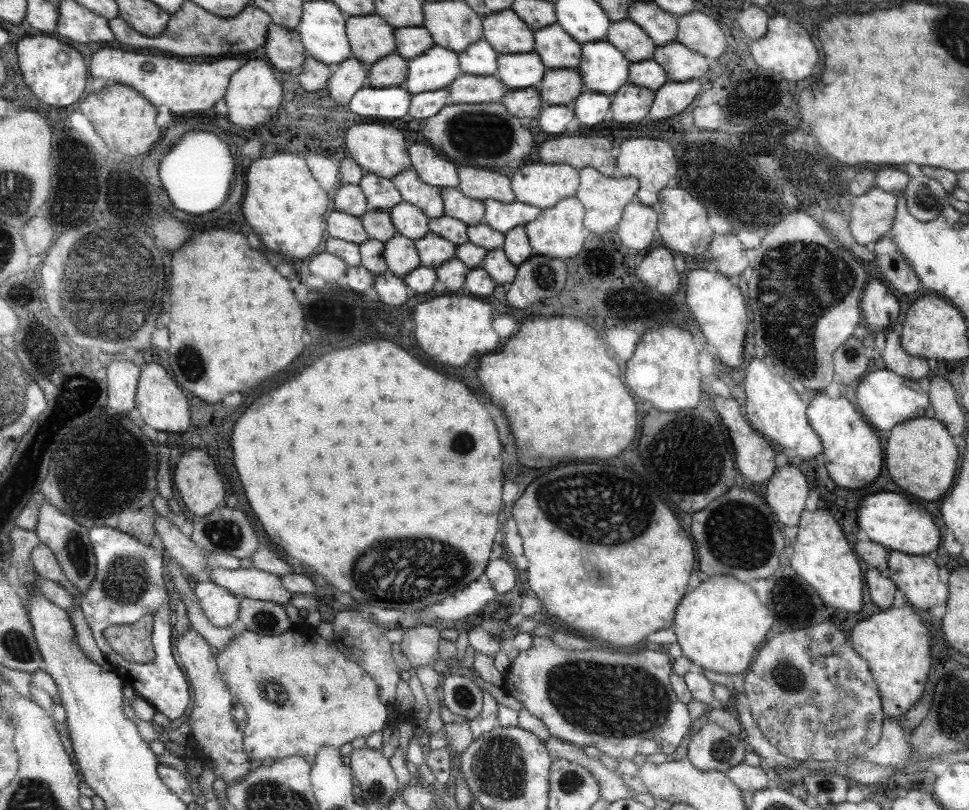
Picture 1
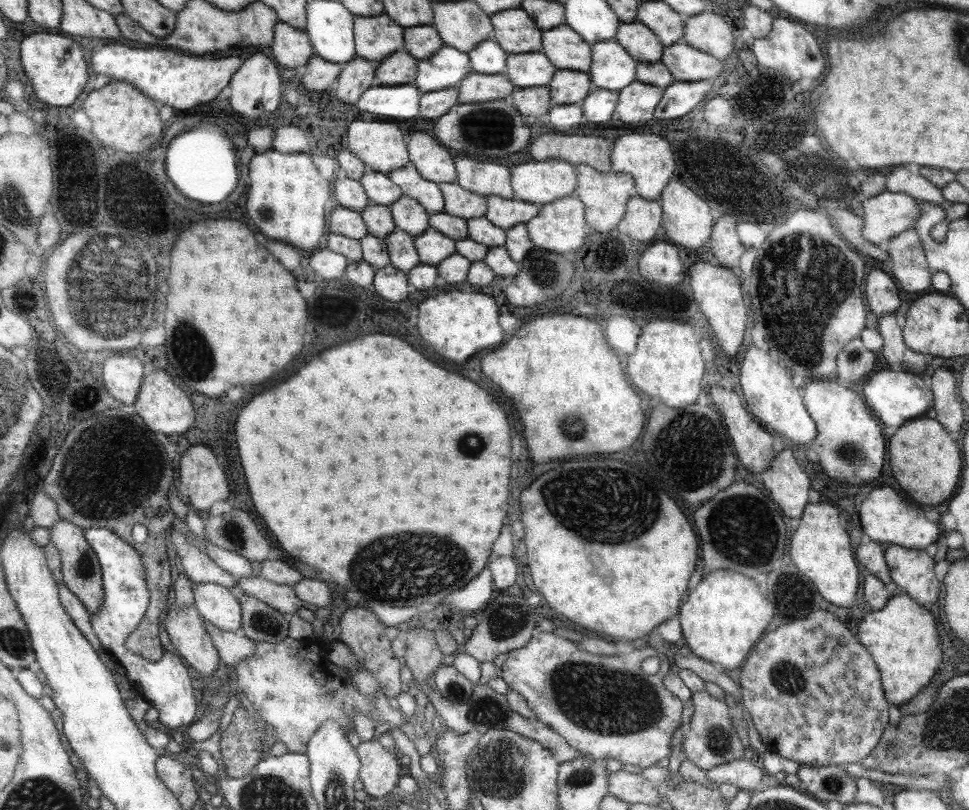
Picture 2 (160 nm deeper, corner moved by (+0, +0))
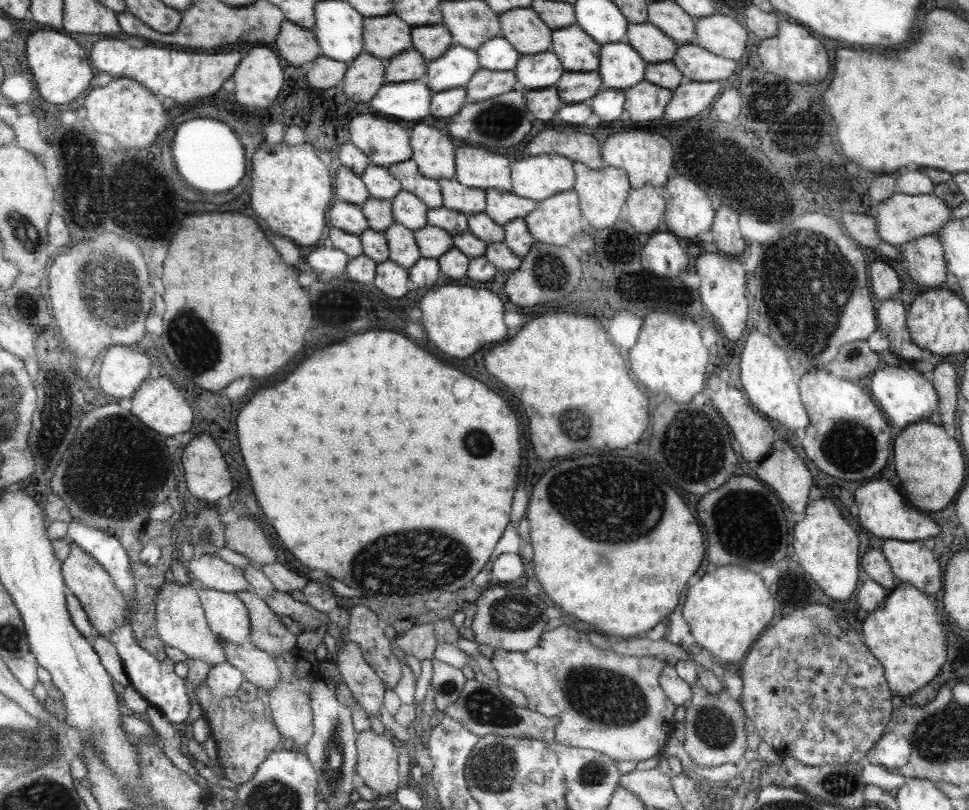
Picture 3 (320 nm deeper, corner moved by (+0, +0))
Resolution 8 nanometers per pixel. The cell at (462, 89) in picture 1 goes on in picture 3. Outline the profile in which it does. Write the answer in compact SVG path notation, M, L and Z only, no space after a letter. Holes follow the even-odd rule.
M479 68L464 87L467 102L481 102L516 89L513 71L490 71Z

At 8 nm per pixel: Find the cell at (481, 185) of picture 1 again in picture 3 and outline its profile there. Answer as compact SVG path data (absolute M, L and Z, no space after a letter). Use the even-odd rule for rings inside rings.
M466 145L455 152L454 180L469 188L498 188L510 193L513 186L509 180L509 160L477 146Z

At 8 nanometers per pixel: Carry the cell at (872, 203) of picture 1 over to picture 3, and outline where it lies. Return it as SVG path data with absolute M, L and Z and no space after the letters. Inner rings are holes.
M933 192L917 196L893 193L893 196L876 206L873 215L878 224L878 235L887 241L887 244L895 246L901 246L901 244L918 239L920 236L933 235L952 218L949 206L939 200L939 197L936 197Z

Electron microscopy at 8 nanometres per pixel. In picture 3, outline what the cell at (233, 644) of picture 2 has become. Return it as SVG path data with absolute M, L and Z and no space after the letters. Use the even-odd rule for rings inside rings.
M220 639L220 643L227 654L228 662L243 672L244 681L253 684L258 690L265 691L277 685L280 672L271 655L257 648L245 650L225 639Z

